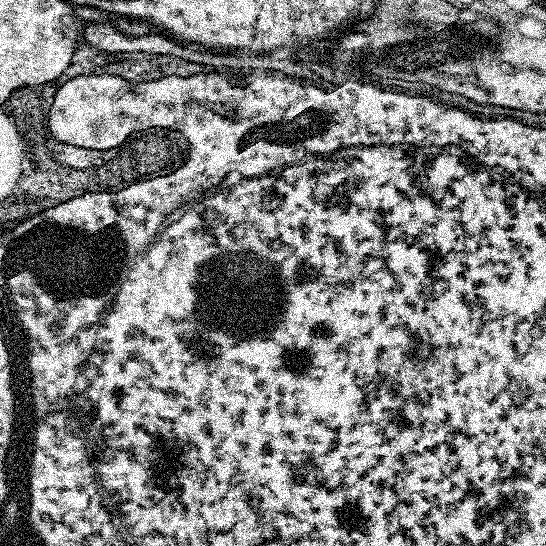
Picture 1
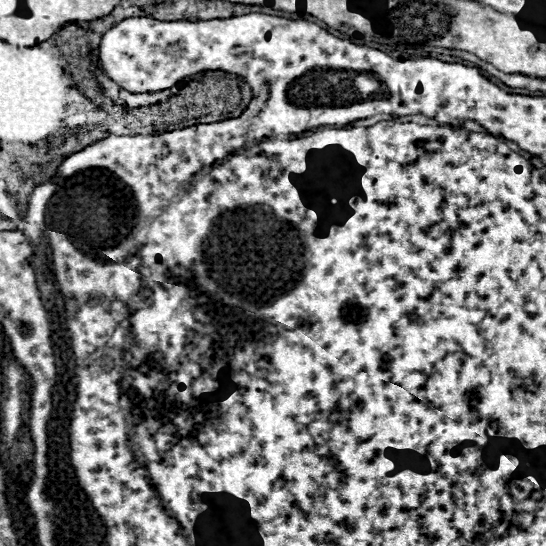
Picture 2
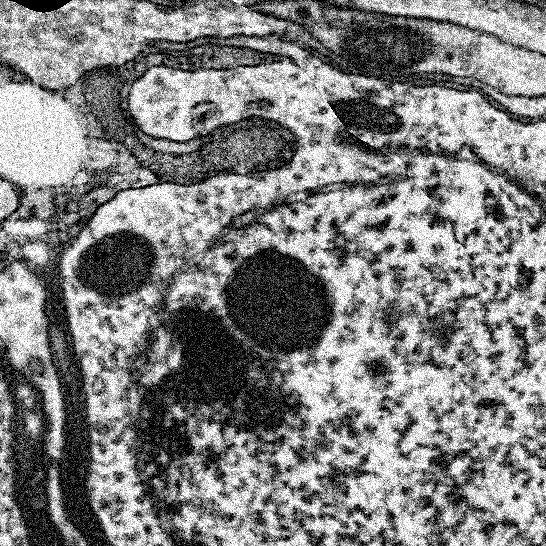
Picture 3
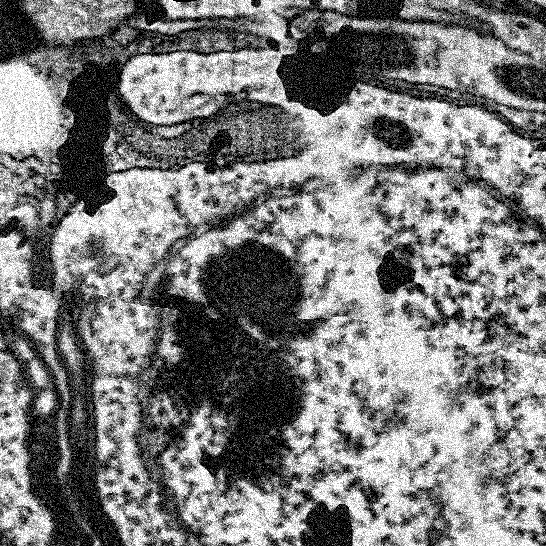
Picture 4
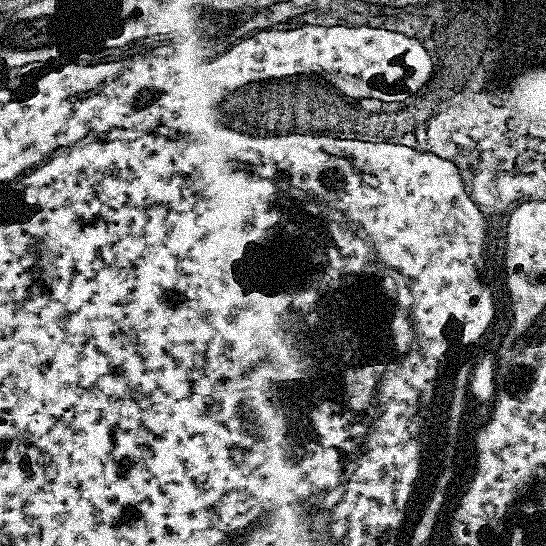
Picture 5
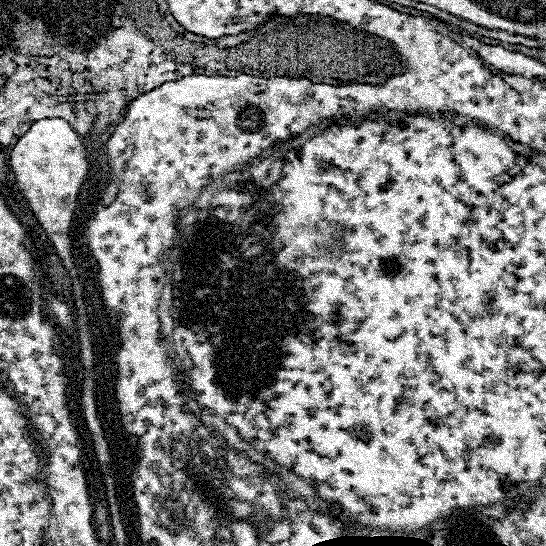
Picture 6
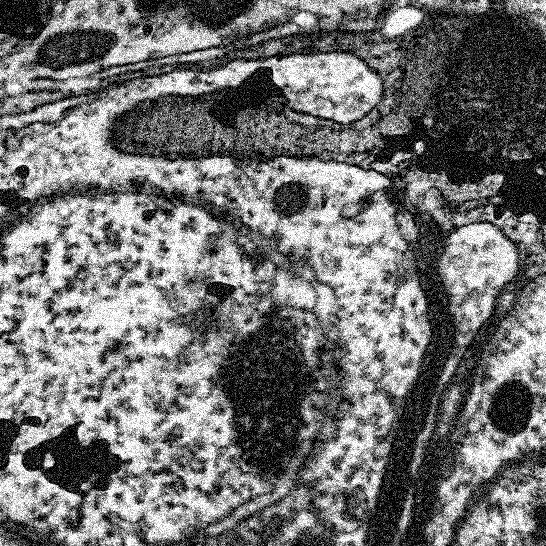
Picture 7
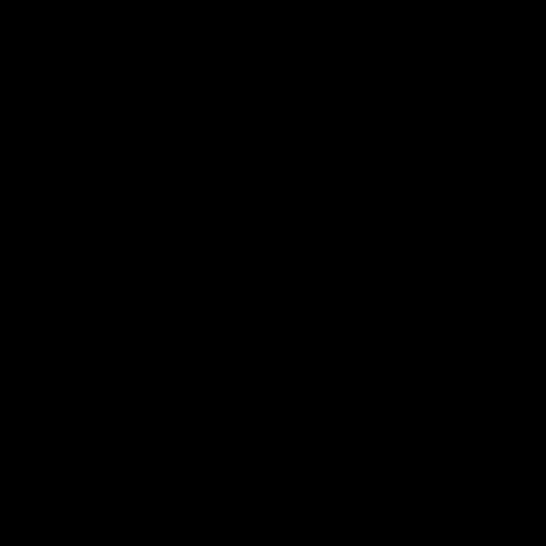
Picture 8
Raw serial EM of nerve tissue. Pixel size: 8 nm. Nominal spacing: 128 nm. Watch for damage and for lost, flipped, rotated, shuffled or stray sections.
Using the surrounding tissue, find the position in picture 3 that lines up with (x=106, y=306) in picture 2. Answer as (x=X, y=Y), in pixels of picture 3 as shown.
(x=106, y=347)

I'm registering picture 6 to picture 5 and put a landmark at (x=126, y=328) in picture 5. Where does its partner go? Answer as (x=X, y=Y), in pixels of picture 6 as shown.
(x=434, y=301)

